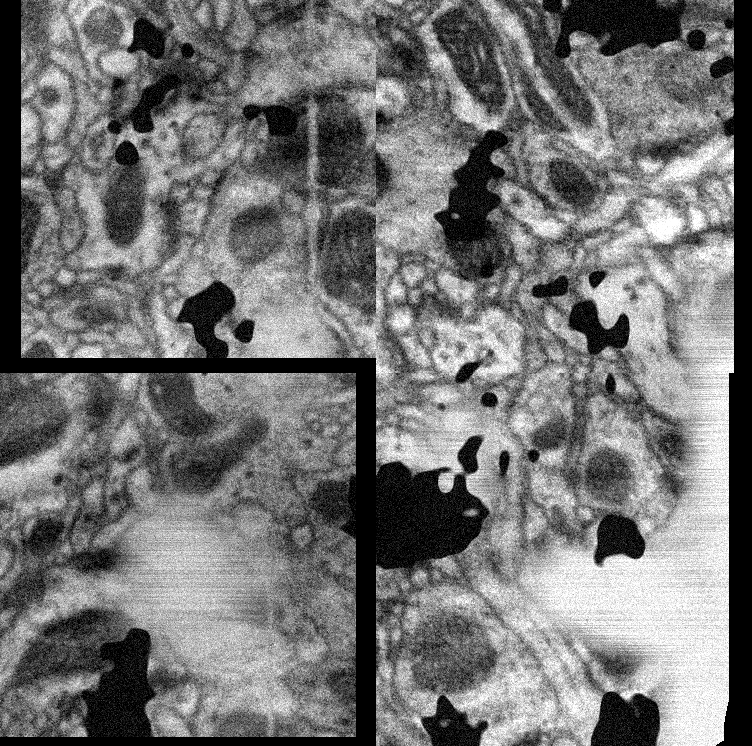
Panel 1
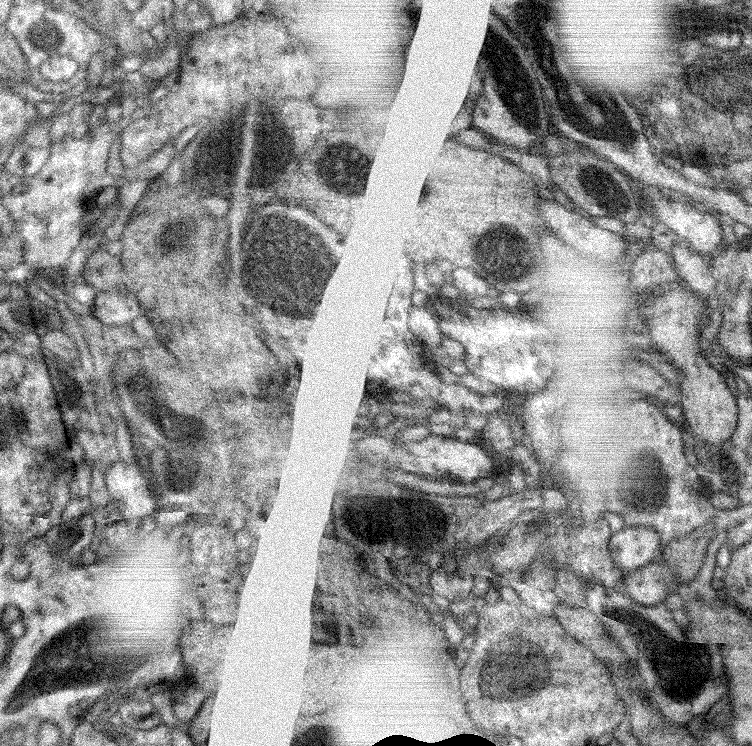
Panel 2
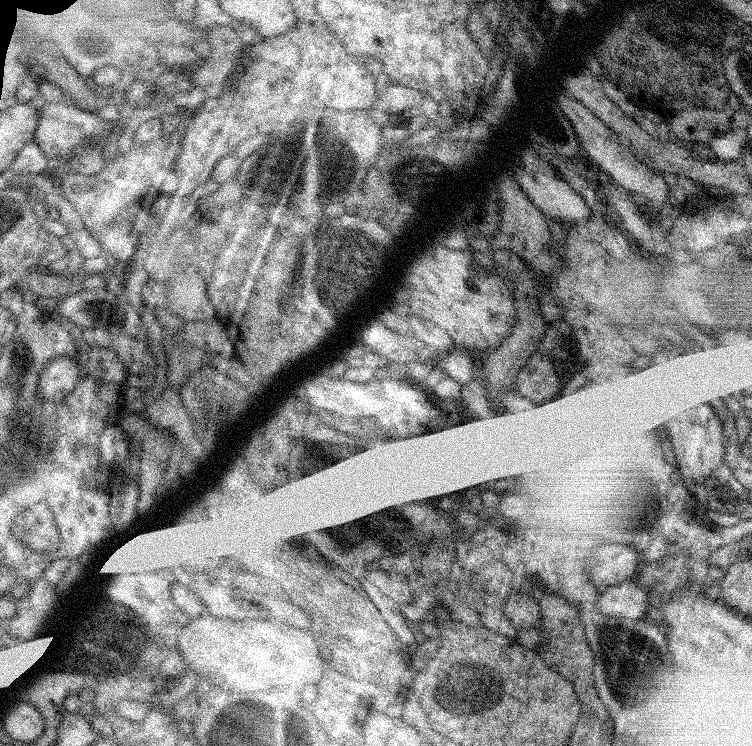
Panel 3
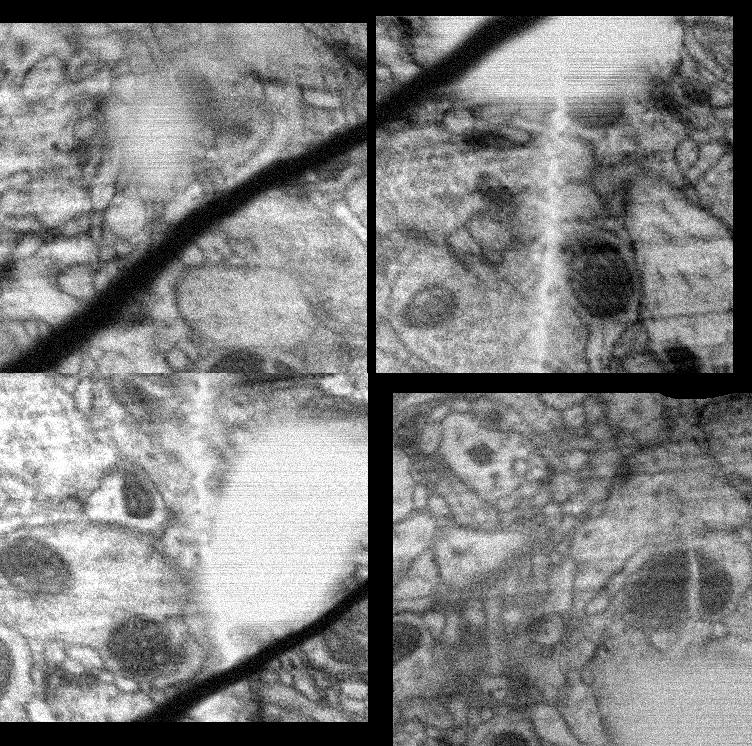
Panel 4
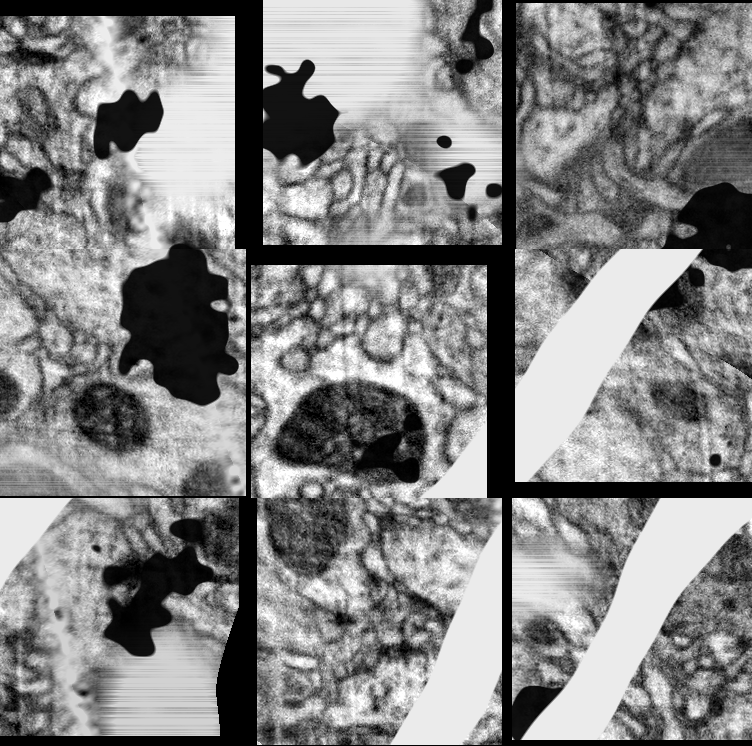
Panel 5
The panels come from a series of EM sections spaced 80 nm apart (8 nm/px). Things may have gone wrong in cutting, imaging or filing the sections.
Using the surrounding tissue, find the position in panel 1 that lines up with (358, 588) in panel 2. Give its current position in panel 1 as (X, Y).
(287, 566)

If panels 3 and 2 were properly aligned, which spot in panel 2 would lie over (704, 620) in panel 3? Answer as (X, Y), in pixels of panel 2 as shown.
(714, 613)

